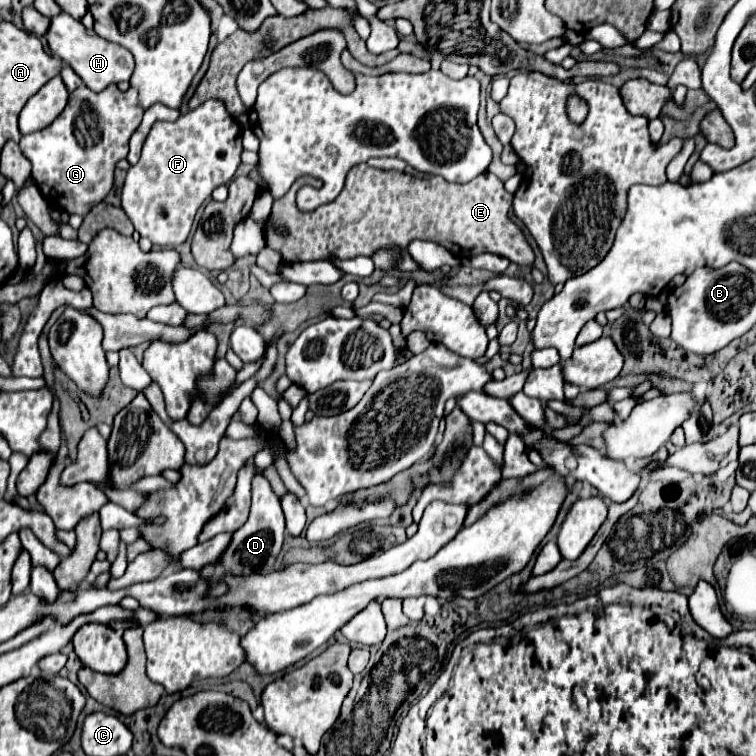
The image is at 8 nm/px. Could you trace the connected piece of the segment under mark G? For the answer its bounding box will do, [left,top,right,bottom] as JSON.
[19,85,143,215]

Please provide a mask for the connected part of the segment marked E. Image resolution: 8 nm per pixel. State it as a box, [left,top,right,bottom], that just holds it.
[267,163,533,271]

